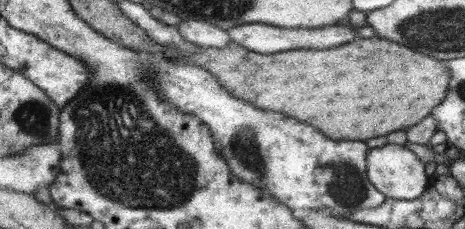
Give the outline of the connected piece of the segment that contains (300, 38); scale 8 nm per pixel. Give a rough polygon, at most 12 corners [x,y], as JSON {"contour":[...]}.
{"contour":[[352,25],[228,29],[234,43],[254,53],[332,49],[354,41]]}

